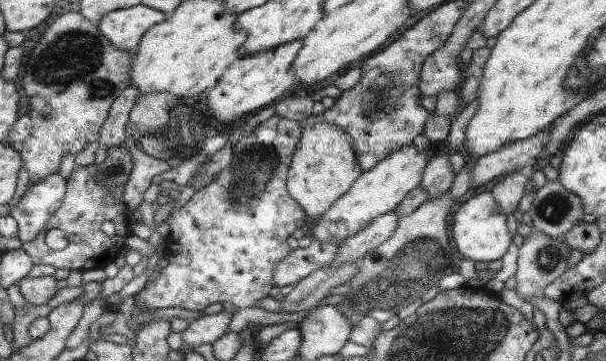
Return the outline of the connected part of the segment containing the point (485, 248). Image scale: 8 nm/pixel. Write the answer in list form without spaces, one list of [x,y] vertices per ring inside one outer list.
[[[489,191],[471,197],[463,203],[453,215],[453,240],[457,242],[461,254],[475,262],[493,262],[501,259],[511,244],[505,217],[505,214],[501,214],[501,206]]]

